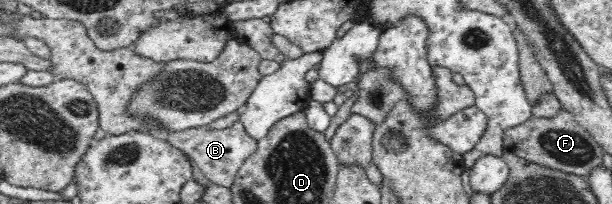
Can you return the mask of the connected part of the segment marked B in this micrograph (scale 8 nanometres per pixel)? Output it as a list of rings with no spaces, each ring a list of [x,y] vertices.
[[[240,121],[234,122],[226,129],[208,130],[208,128],[202,127],[175,131],[166,136],[165,139],[182,150],[183,153],[191,155],[191,158],[199,165],[200,171],[212,184],[227,188],[232,187],[236,179],[235,175],[239,172],[244,161],[258,149],[258,140],[248,135]]]

